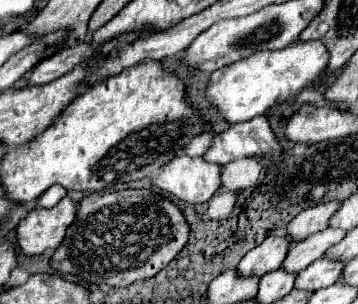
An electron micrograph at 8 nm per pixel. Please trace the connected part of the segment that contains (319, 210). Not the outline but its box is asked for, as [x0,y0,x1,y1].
[286,202,340,242]

